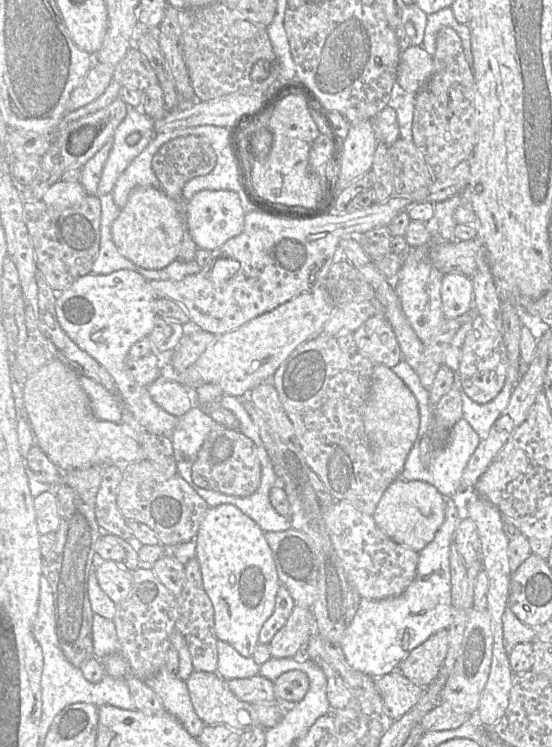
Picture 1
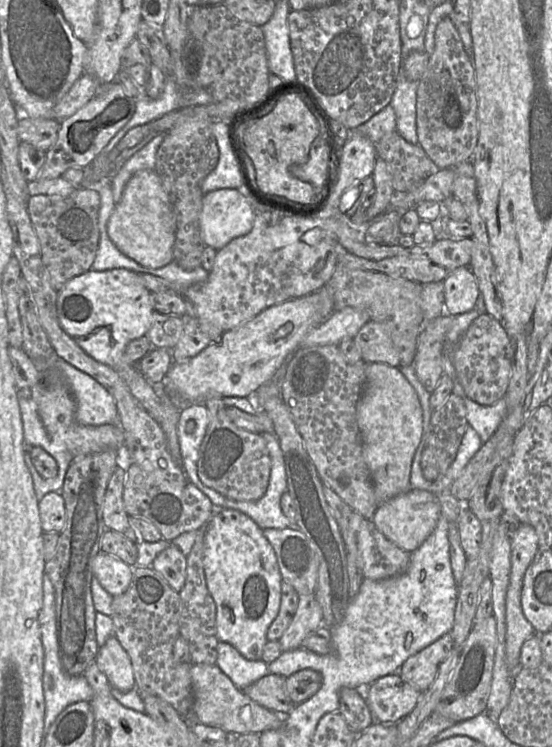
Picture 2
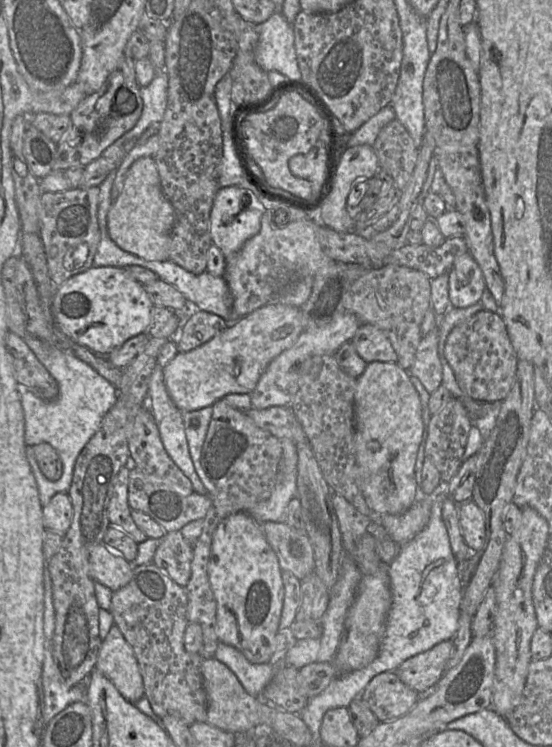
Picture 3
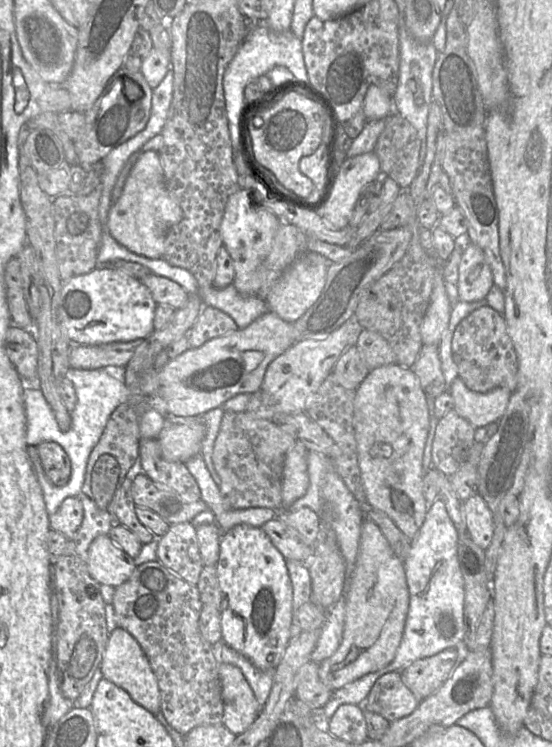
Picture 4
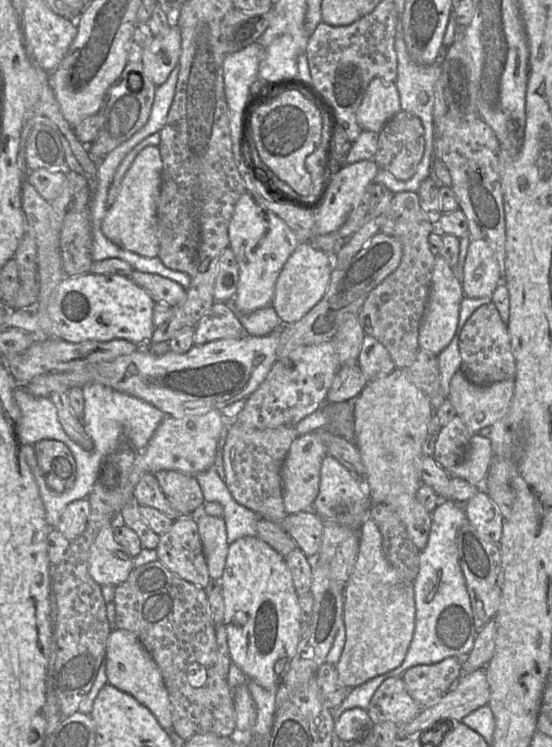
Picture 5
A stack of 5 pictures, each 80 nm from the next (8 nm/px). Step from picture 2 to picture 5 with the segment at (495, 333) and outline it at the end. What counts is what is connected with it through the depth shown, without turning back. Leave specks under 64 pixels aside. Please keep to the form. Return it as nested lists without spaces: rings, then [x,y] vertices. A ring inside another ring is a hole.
[[[492,302],[480,306],[468,318],[459,334],[458,346],[461,355],[459,370],[471,383],[486,386],[494,382],[514,379],[516,363],[507,325],[502,321]]]

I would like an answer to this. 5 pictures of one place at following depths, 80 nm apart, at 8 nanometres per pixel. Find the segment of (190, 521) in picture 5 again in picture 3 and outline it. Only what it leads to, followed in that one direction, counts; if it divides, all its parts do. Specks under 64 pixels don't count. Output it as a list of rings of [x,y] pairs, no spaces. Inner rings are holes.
[[[181,531],[166,532],[161,538],[152,563],[176,584],[186,587],[191,576],[193,544],[188,543]]]

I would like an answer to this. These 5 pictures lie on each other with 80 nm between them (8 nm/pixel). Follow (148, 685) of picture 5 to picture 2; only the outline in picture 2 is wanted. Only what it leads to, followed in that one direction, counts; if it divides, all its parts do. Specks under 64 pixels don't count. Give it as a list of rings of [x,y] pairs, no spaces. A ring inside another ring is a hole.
[[[115,635],[110,636],[99,649],[95,663],[112,688],[122,692],[136,688],[130,658]]]

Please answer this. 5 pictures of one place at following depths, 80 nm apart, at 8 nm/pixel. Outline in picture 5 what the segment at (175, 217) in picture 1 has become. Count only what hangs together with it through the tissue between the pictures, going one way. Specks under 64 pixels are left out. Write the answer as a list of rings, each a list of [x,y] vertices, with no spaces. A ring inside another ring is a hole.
[[[147,146],[133,160],[126,172],[114,203],[108,207],[101,231],[113,243],[144,257],[156,257],[159,240],[156,234],[157,200],[162,184],[162,159],[158,146]]]

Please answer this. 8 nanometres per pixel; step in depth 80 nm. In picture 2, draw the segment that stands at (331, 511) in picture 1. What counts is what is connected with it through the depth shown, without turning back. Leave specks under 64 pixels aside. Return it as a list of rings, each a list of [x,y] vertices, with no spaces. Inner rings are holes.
[[[363,518],[357,529],[357,546],[364,579],[380,580],[404,573],[410,563],[407,552],[387,539],[370,519]]]

